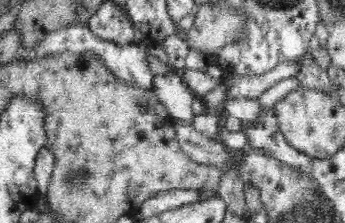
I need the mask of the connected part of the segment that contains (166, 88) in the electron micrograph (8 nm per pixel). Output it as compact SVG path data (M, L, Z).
M180 71L156 73L151 82L157 98L175 120L182 120L184 123L193 122L195 115L192 100L197 96L184 82Z

